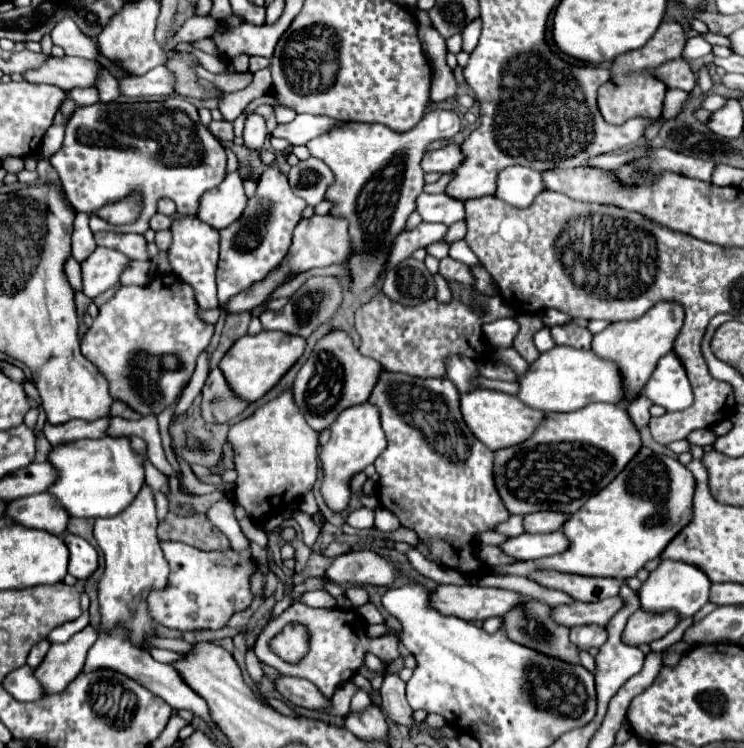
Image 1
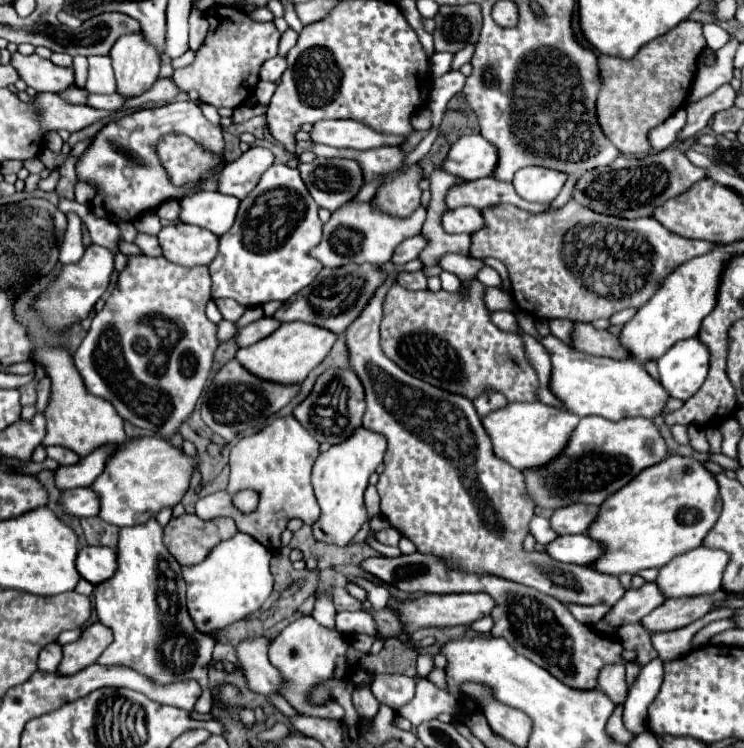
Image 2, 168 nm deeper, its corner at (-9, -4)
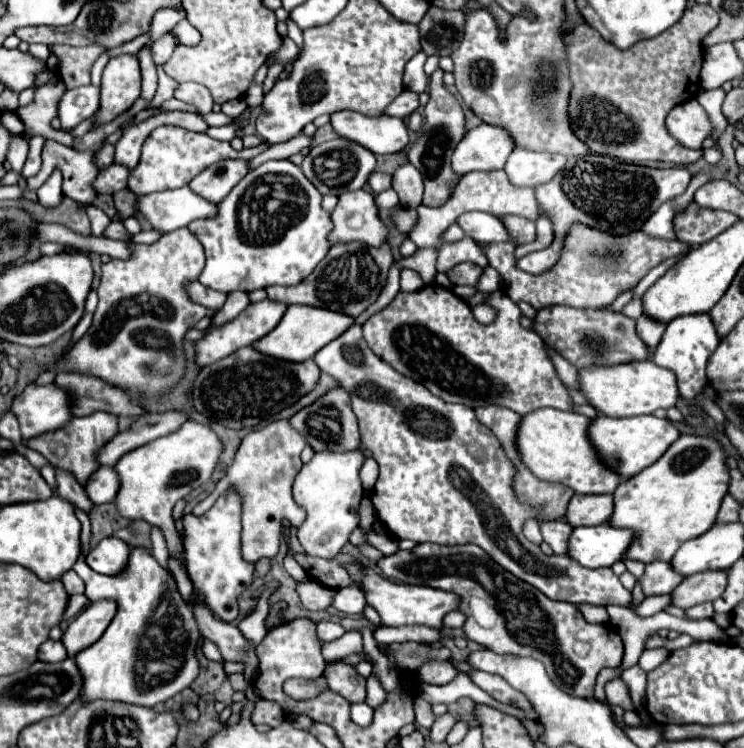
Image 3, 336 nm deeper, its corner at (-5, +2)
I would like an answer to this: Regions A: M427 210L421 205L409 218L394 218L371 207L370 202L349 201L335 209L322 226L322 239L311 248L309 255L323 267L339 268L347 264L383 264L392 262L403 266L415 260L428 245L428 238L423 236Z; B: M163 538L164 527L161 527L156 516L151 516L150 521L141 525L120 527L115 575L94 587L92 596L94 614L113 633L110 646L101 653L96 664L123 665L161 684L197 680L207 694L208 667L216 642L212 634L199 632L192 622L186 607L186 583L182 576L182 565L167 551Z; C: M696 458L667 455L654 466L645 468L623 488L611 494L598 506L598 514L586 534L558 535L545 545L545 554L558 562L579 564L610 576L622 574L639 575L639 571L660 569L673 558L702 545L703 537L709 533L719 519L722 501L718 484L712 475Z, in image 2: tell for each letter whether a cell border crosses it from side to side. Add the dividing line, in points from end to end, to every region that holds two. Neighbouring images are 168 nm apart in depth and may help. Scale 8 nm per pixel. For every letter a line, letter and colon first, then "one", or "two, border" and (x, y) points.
A: two, border (421, 233), (419, 232), (411, 237), (407, 237), (392, 252), (390, 261)
B: one
C: two, border (586, 532), (603, 549), (590, 566)

